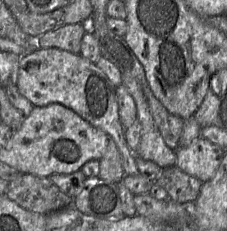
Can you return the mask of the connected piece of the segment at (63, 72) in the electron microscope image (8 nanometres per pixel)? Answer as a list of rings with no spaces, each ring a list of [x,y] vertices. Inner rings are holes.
[[[38,48],[20,57],[17,87],[21,95],[33,106],[44,107],[52,103],[62,104],[73,110],[92,126],[105,132],[116,144],[125,175],[138,174],[136,155],[124,137],[120,122],[115,87],[106,74],[94,63],[79,54],[58,48]]]

